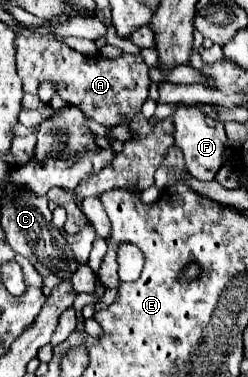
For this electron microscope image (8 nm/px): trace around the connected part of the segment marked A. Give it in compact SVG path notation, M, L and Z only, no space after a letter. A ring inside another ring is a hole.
M16 37L16 63L18 71L24 77L56 83L56 91L66 103L80 107L88 117L106 127L120 125L118 115L134 115L148 99L148 65L142 61L140 55L124 53L118 59L102 59L94 55L88 59L54 39Z

